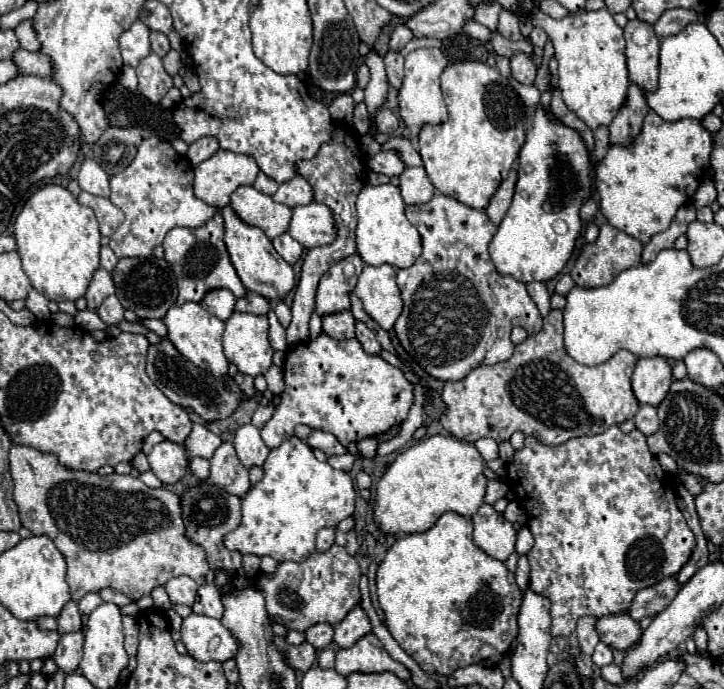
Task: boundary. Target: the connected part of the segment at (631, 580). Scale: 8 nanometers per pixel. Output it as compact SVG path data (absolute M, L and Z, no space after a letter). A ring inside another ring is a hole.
M617 425L609 427L605 433L599 435L591 435L591 437L577 437L577 439L569 439L569 443L561 443L557 447L547 447L541 445L539 441L535 441L533 437L525 439L525 447L521 451L515 451L513 463L507 465L507 475L505 475L505 483L507 487L513 491L515 489L515 497L519 501L519 505L525 509L525 513L529 515L529 529L535 537L535 545L533 549L527 553L529 565L531 565L531 575L529 575L529 589L537 595L543 595L551 601L551 635L559 635L559 637L569 637L575 631L577 619L583 615L593 615L593 617L603 617L603 615L615 615L615 613L627 613L631 607L631 601L635 597L635 593L639 589L651 587L655 583L659 583L665 577L677 575L681 571L681 567L689 561L691 551L695 549L695 537L691 533L691 529L687 527L679 507L677 507L677 495L675 495L675 485L671 483L669 475L663 473L657 457L649 451L647 447L647 437L641 431L631 431L631 433L621 433L621 429Z

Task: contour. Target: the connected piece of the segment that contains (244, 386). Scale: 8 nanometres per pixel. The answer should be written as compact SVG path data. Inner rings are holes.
M237 373L237 375L233 377L233 381L237 383L237 387L241 387L241 393L243 393L245 397L255 395L255 385L253 385L253 379L251 379L249 375L241 375L241 373Z

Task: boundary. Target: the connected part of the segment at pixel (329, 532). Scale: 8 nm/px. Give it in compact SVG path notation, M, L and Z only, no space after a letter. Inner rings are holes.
M325 527L317 533L317 549L319 551L327 551L333 543L335 543L335 529L333 527Z

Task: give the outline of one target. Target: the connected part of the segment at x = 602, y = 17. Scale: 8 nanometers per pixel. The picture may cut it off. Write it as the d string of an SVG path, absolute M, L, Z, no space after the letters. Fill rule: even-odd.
M537 9L531 17L537 27L543 27L547 31L555 47L555 57L559 61L559 89L569 111L573 111L581 121L585 121L589 129L597 129L599 125L609 125L617 115L617 111L623 107L629 87L627 65L625 65L625 37L623 37L623 29L613 21L613 15L607 9L601 9L601 11L569 13L565 19L557 21Z

